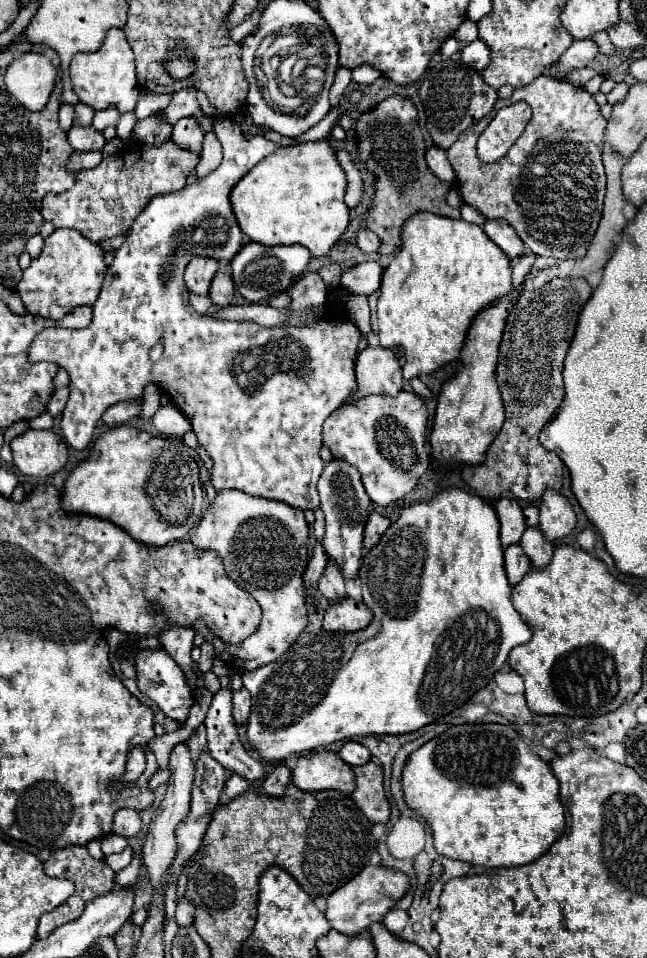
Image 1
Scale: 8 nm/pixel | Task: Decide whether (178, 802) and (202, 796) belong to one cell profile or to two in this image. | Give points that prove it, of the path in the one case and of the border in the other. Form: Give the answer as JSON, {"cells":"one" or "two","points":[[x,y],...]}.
{"cells":"two","points":[[169,876],[168,870],[177,850],[176,830],[190,811],[195,763]]}

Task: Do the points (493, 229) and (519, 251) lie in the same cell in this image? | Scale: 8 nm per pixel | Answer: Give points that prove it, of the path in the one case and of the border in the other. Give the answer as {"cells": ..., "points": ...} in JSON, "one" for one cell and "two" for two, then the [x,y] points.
{"cells":"one","points":[[505,241]]}

